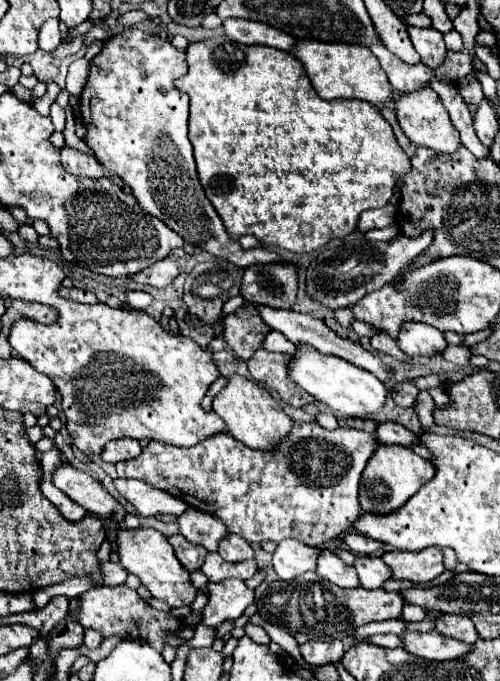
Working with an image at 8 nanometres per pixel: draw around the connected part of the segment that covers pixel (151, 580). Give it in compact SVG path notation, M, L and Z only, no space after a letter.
M118 529L116 533L116 543L118 543L118 557L120 557L120 565L136 575L140 579L140 583L152 593L152 597L168 603L170 607L182 607L182 605L190 605L196 597L196 589L190 583L190 573L186 569L182 569L180 561L176 559L172 545L168 543L168 539L156 531L156 529Z

